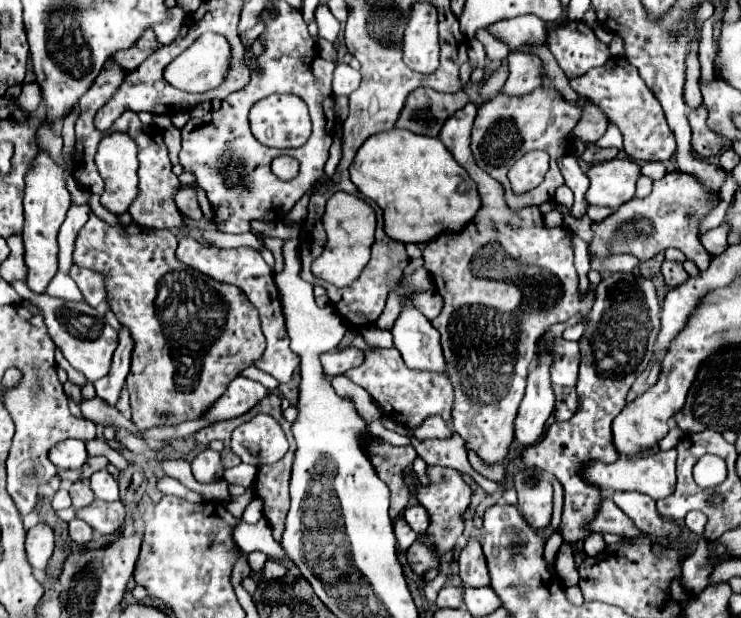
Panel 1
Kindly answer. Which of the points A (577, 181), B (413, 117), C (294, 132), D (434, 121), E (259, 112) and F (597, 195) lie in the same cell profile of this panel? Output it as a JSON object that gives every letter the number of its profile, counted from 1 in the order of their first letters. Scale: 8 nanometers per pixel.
{"A":1,"B":2,"C":3,"D":2,"E":3,"F":4}

